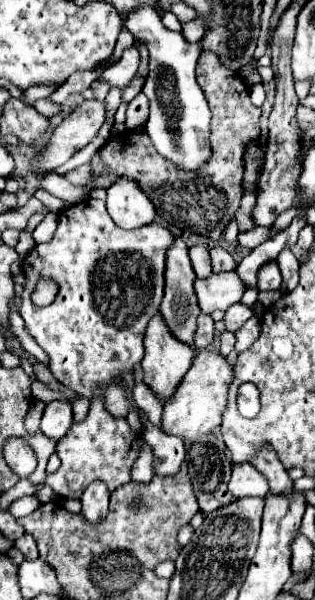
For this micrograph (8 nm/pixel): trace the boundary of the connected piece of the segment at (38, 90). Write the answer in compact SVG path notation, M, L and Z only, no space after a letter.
M41 83L41 85L33 85L29 89L25 89L23 93L23 101L27 105L31 105L37 99L49 99L49 95L55 91L55 83Z

